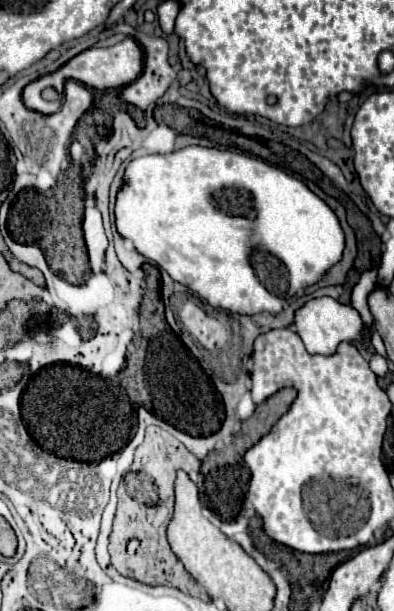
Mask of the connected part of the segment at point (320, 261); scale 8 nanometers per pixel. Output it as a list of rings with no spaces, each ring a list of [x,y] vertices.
[[[190,145],[190,147],[178,149],[170,155],[144,155],[144,157],[132,159],[124,171],[122,185],[116,195],[114,215],[116,215],[116,229],[118,229],[120,237],[130,239],[140,255],[154,261],[174,281],[178,281],[178,283],[186,285],[188,289],[192,289],[194,293],[198,293],[212,307],[222,307],[232,313],[246,313],[246,315],[254,315],[258,311],[280,313],[282,307],[298,293],[298,289],[316,283],[336,261],[340,261],[342,249],[344,249],[344,233],[340,229],[340,223],[338,223],[334,211],[318,195],[314,195],[304,182],[282,167],[268,163],[260,157],[214,147]]]

